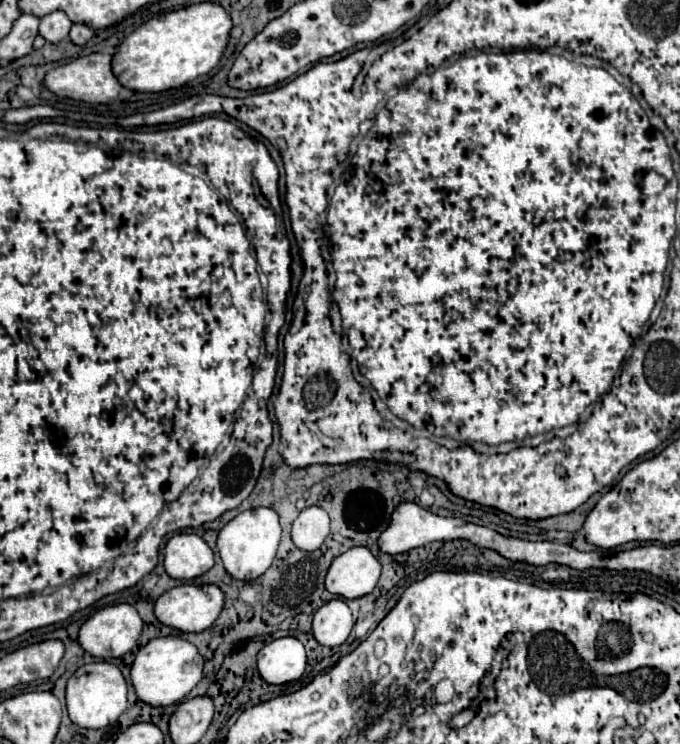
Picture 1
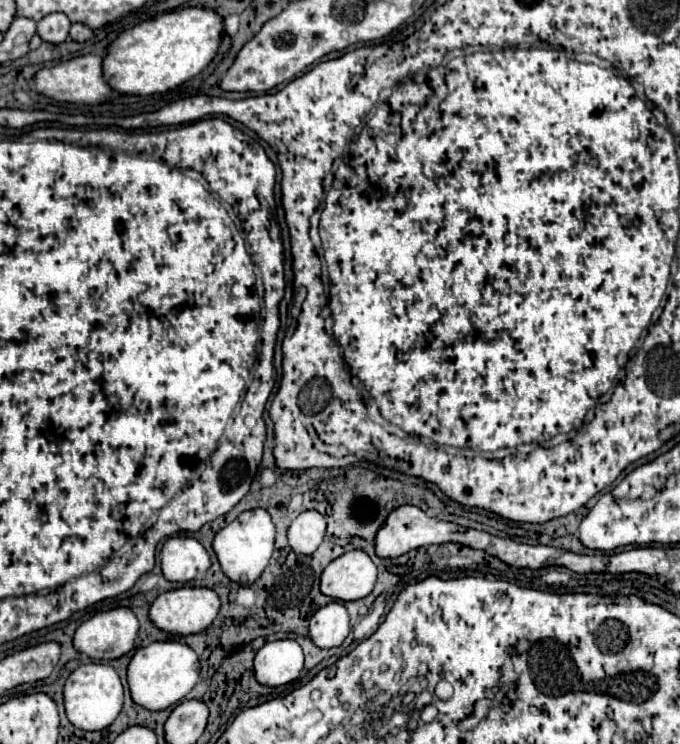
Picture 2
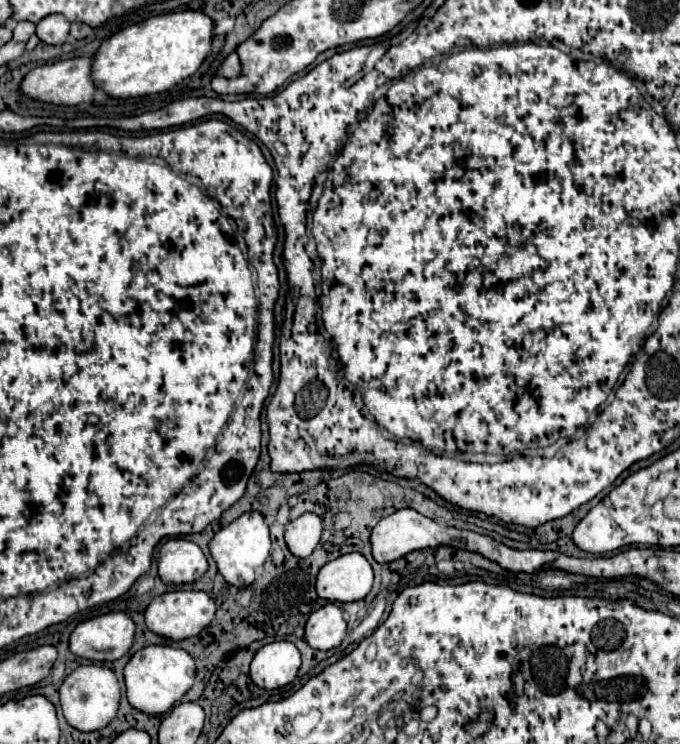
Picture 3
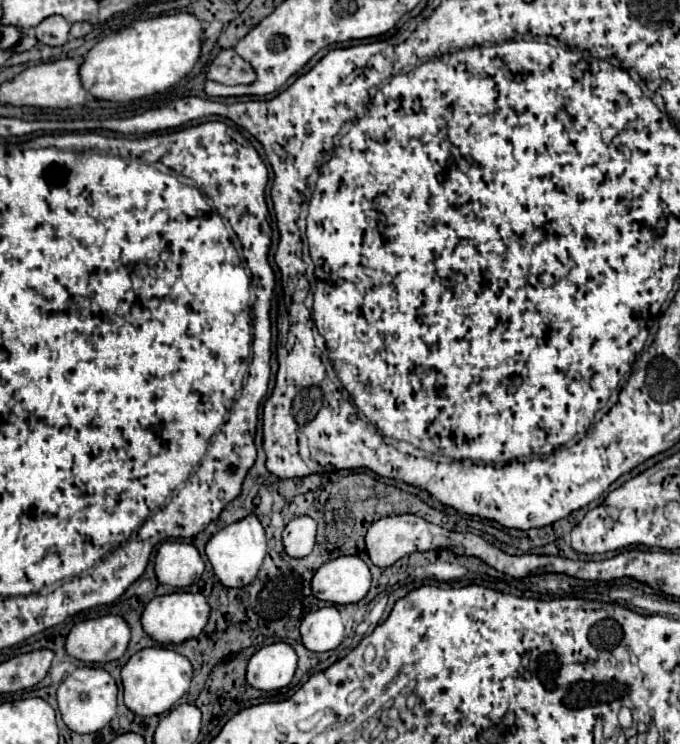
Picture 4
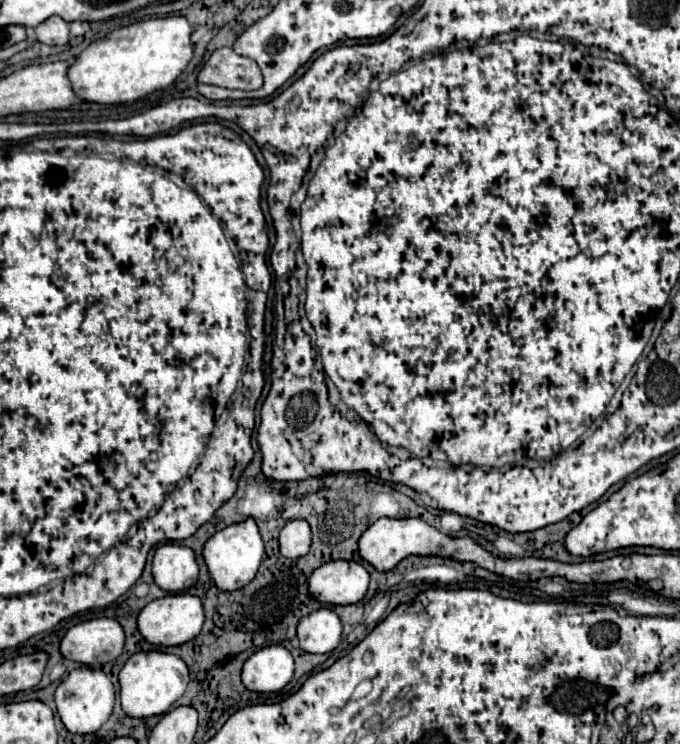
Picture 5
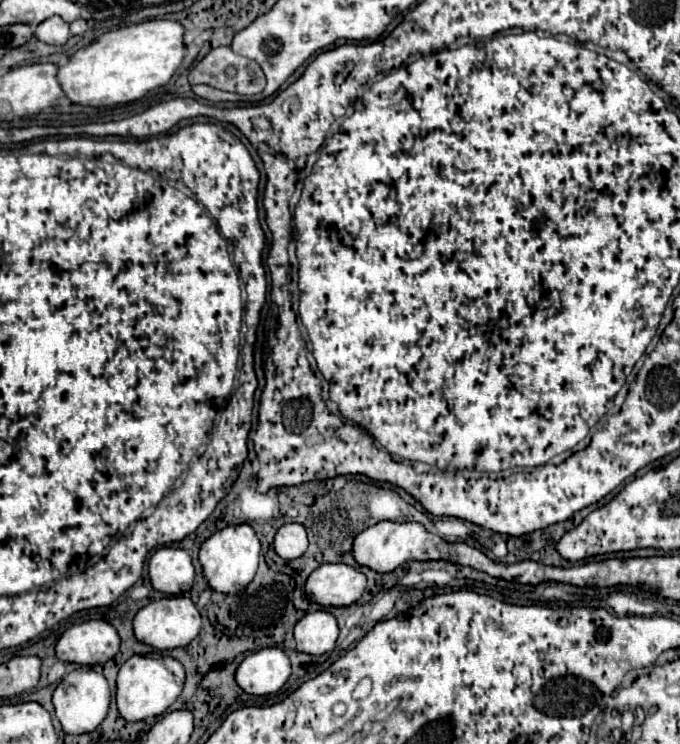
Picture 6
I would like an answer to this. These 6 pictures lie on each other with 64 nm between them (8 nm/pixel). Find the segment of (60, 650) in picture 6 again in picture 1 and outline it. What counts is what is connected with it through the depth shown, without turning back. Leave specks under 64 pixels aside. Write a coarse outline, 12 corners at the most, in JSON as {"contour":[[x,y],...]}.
{"contour":[[130,604],[102,608],[78,642],[104,660],[138,644],[142,622]]}

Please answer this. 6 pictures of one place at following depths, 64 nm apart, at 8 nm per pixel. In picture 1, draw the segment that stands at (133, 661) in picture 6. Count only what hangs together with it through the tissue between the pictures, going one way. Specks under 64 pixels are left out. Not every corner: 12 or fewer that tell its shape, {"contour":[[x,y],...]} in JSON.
{"contour":[[180,636],[142,646],[130,670],[150,706],[184,700],[204,658]]}

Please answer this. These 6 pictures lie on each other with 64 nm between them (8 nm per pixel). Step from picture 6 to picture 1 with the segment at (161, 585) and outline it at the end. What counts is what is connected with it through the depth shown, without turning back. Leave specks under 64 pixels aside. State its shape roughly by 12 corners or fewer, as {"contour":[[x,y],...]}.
{"contour":[[174,534],[164,568],[194,580],[214,566],[214,552],[198,534]]}

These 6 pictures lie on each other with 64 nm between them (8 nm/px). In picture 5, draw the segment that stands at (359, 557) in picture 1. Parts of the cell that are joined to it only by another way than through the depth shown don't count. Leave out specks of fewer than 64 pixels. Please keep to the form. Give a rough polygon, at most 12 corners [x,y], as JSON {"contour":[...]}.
{"contour":[[332,560],[310,576],[322,604],[356,604],[370,574],[354,560]]}

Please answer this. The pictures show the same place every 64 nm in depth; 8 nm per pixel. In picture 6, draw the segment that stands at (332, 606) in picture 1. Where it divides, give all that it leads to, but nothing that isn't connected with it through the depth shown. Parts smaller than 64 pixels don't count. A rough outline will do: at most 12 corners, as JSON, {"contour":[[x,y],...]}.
{"contour":[[308,612],[294,628],[296,650],[312,656],[332,652],[338,622]]}

